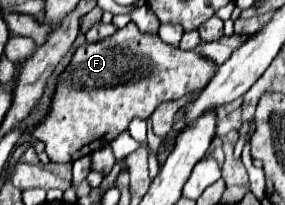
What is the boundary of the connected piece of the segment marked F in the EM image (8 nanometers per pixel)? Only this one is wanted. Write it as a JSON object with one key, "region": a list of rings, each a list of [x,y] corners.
{"region":[[[129,21],[123,29],[117,29],[117,33],[107,39],[77,47],[69,67],[59,77],[53,109],[33,129],[31,135],[45,143],[45,153],[51,157],[51,161],[73,163],[81,155],[89,153],[89,145],[93,141],[99,141],[107,135],[107,143],[111,143],[111,139],[115,139],[121,131],[129,127],[131,119],[135,117],[147,119],[163,101],[181,99],[187,93],[201,91],[205,83],[209,83],[209,79],[215,75],[215,71],[217,71],[217,63],[211,59],[205,59],[199,51],[181,51],[163,43],[155,35],[141,35],[137,25]]]}

